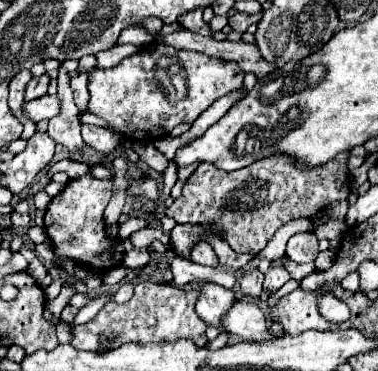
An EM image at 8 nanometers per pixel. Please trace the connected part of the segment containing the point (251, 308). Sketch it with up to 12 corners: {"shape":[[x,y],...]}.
{"shape":[[236,301],[224,323],[242,341],[278,339],[256,303]]}

